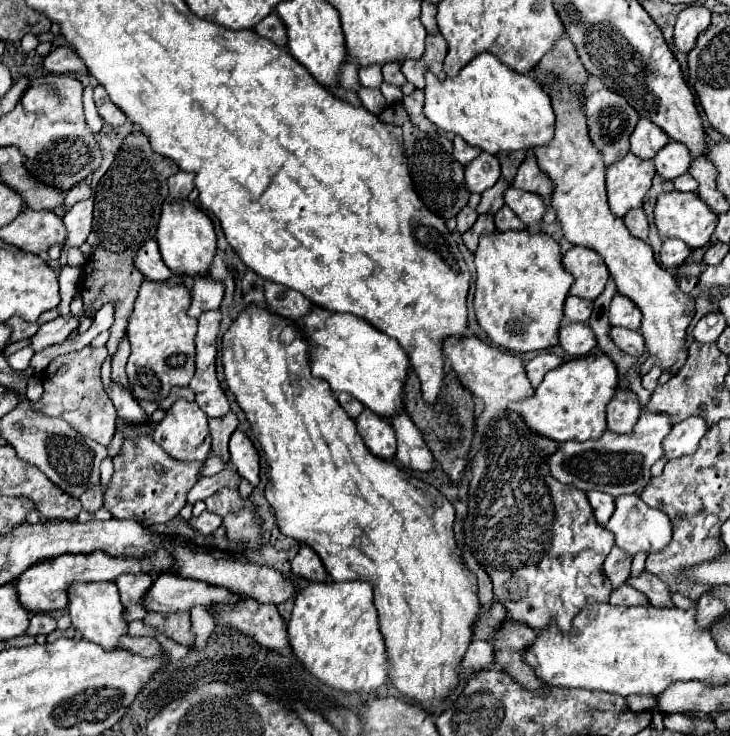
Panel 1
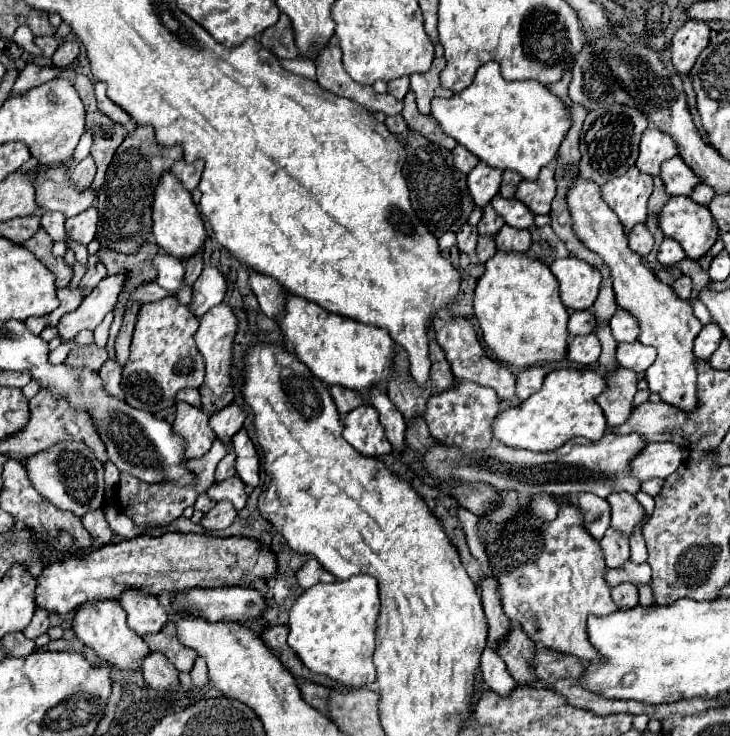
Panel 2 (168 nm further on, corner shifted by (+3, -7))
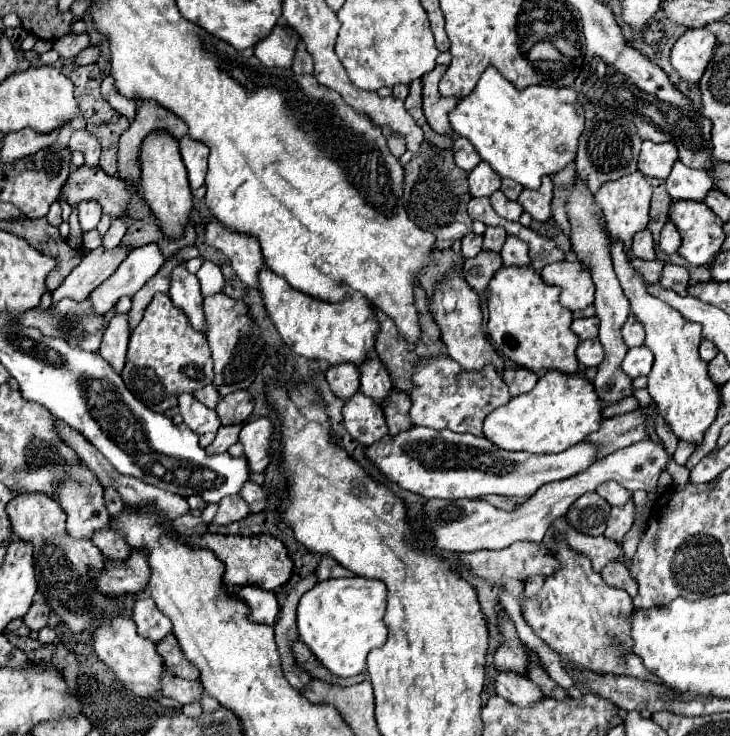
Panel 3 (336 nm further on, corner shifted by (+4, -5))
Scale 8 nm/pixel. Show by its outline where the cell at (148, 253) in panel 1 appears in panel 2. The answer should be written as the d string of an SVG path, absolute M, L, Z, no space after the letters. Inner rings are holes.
M165 252L155 256L153 260L155 268L157 268L157 284L161 288L165 288L169 294L177 296L177 300L185 306L191 304L191 286L187 286L183 282L185 276L185 266L179 258L175 256L167 256Z

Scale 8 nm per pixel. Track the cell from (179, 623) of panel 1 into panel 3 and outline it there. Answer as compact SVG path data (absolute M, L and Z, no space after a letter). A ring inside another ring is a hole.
M168 634L164 640L160 640L156 644L156 650L164 658L164 664L170 668L172 674L186 678L186 680L198 680L200 678L198 668L194 668L194 664L184 656L174 634Z

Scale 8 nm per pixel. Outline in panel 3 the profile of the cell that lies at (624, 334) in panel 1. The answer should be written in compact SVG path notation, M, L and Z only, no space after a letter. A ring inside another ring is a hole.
M636 346L636 348L628 350L628 354L622 362L622 370L626 370L626 374L632 378L648 376L652 364L654 364L652 352L646 346Z

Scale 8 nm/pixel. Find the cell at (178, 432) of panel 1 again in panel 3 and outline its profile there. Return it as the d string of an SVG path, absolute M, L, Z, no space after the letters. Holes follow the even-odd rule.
M188 392L178 396L178 408L180 408L180 416L184 418L186 426L198 434L200 446L206 448L214 440L214 436L220 428L220 420L218 420L216 412L206 408L198 400L194 400L194 396Z

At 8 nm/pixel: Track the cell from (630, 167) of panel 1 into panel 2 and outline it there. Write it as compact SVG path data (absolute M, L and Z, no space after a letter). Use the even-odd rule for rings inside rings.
M635 166L629 168L623 176L611 178L601 186L601 196L609 208L619 216L625 232L639 222L647 220L647 200L653 192L653 178L639 172Z

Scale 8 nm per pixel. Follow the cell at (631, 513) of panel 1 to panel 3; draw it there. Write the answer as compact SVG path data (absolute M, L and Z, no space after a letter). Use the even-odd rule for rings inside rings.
M618 482L600 484L596 492L598 492L604 500L608 500L610 506L618 506L618 508L626 506L626 502L632 498L632 494L630 494L626 488L622 488Z

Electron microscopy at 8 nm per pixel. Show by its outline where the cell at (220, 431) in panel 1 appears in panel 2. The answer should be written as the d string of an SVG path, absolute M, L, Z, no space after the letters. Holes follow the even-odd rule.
M229 404L223 410L211 414L211 428L215 430L217 438L223 442L229 442L233 438L233 434L237 434L243 428L243 422L247 418L247 412L237 406L237 404Z

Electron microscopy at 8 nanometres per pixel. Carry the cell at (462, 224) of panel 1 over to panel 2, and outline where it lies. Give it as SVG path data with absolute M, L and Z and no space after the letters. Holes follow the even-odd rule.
M465 224L459 232L457 232L457 246L461 252L465 254L475 254L475 246L477 246L477 228L471 224Z

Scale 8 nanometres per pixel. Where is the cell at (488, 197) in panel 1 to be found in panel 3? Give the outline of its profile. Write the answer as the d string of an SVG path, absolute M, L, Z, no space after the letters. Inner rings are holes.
M486 226L484 232L484 248L492 252L500 252L504 240L506 240L506 230L502 226Z

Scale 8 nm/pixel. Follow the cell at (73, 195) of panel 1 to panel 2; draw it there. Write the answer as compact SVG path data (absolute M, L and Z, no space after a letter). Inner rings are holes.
M91 156L83 158L73 170L71 170L71 180L77 188L89 188L95 176L95 162Z

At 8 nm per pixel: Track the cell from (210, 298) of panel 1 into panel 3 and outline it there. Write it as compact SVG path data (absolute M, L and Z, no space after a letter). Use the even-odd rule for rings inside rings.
M204 262L198 270L198 280L202 286L202 296L214 296L224 288L224 276L214 262Z

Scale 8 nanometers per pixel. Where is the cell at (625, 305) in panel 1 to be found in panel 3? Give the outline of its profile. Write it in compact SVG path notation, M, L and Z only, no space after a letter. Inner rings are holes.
M628 316L628 320L622 326L622 338L628 348L642 346L644 344L644 326L634 316Z

